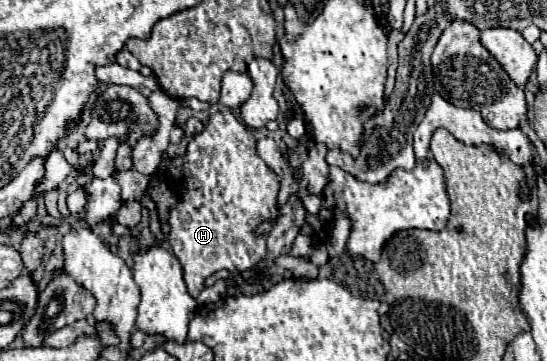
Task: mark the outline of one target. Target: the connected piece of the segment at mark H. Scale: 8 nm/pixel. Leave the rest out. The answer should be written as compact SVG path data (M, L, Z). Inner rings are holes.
M224 108L218 110L210 116L206 122L204 132L196 134L192 142L188 144L188 152L181 156L170 157L170 160L160 162L160 172L166 172L166 178L178 188L180 192L180 202L170 210L170 246L180 260L182 272L184 272L184 282L188 286L188 294L196 299L202 288L204 280L218 272L218 270L228 270L228 272L242 272L250 270L260 258L266 254L266 234L256 238L254 228L264 222L276 218L276 196L280 190L280 176L276 176L264 160L256 154L256 138L252 132L240 124L232 110Z

